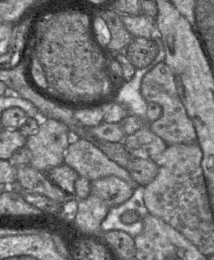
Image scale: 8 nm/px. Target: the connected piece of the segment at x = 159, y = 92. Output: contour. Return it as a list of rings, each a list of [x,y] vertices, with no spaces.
[[[165,61],[157,64],[142,79],[141,93],[147,102],[158,103],[162,108],[159,119],[149,123],[149,128],[168,145],[198,143],[198,136],[194,124],[187,114],[178,94],[175,77]]]

